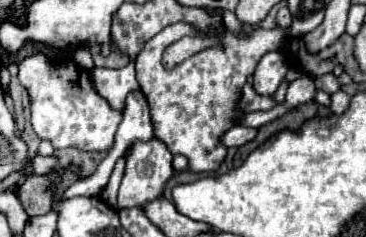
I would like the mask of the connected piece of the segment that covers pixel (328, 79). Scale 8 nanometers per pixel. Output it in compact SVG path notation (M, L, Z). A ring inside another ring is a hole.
M332 73L322 75L322 77L316 77L314 81L316 81L316 89L326 91L328 95L332 95L332 93L336 93L340 89L340 83L338 83L338 79Z

